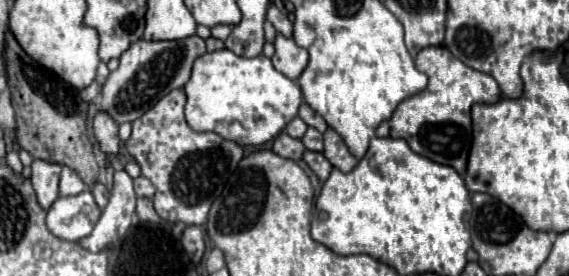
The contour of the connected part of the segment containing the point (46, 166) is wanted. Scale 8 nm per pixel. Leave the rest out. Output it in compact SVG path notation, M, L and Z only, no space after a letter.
M42 159L32 161L30 181L38 195L38 203L44 209L48 209L52 205L52 201L56 201L56 197L58 197L60 171L62 171L62 165L58 165L58 163L50 163L50 161L42 161Z

